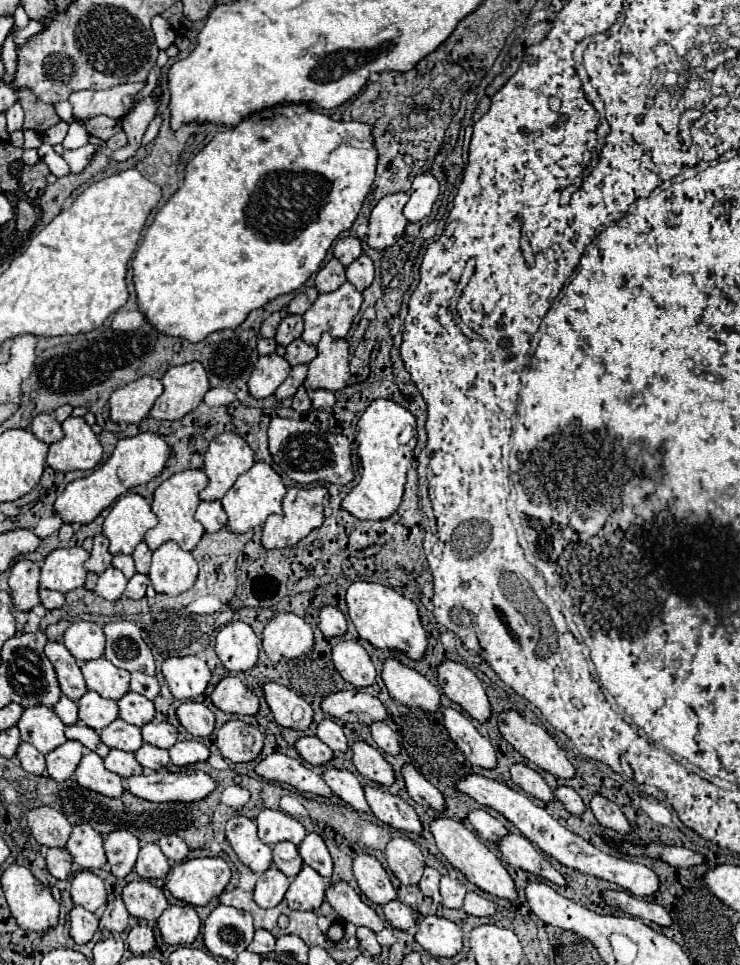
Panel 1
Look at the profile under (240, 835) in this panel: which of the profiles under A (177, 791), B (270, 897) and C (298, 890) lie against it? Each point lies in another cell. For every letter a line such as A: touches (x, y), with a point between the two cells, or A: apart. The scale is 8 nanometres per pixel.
A: apart
B: touches (266, 869)
C: apart

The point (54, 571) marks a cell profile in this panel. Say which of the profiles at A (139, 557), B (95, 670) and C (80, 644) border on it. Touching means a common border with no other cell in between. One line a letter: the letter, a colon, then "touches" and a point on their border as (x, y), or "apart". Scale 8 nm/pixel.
A: apart
B: apart
C: apart

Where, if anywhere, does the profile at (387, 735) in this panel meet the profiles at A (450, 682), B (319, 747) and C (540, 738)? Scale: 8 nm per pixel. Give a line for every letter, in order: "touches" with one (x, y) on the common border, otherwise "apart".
A: apart
B: apart
C: apart

